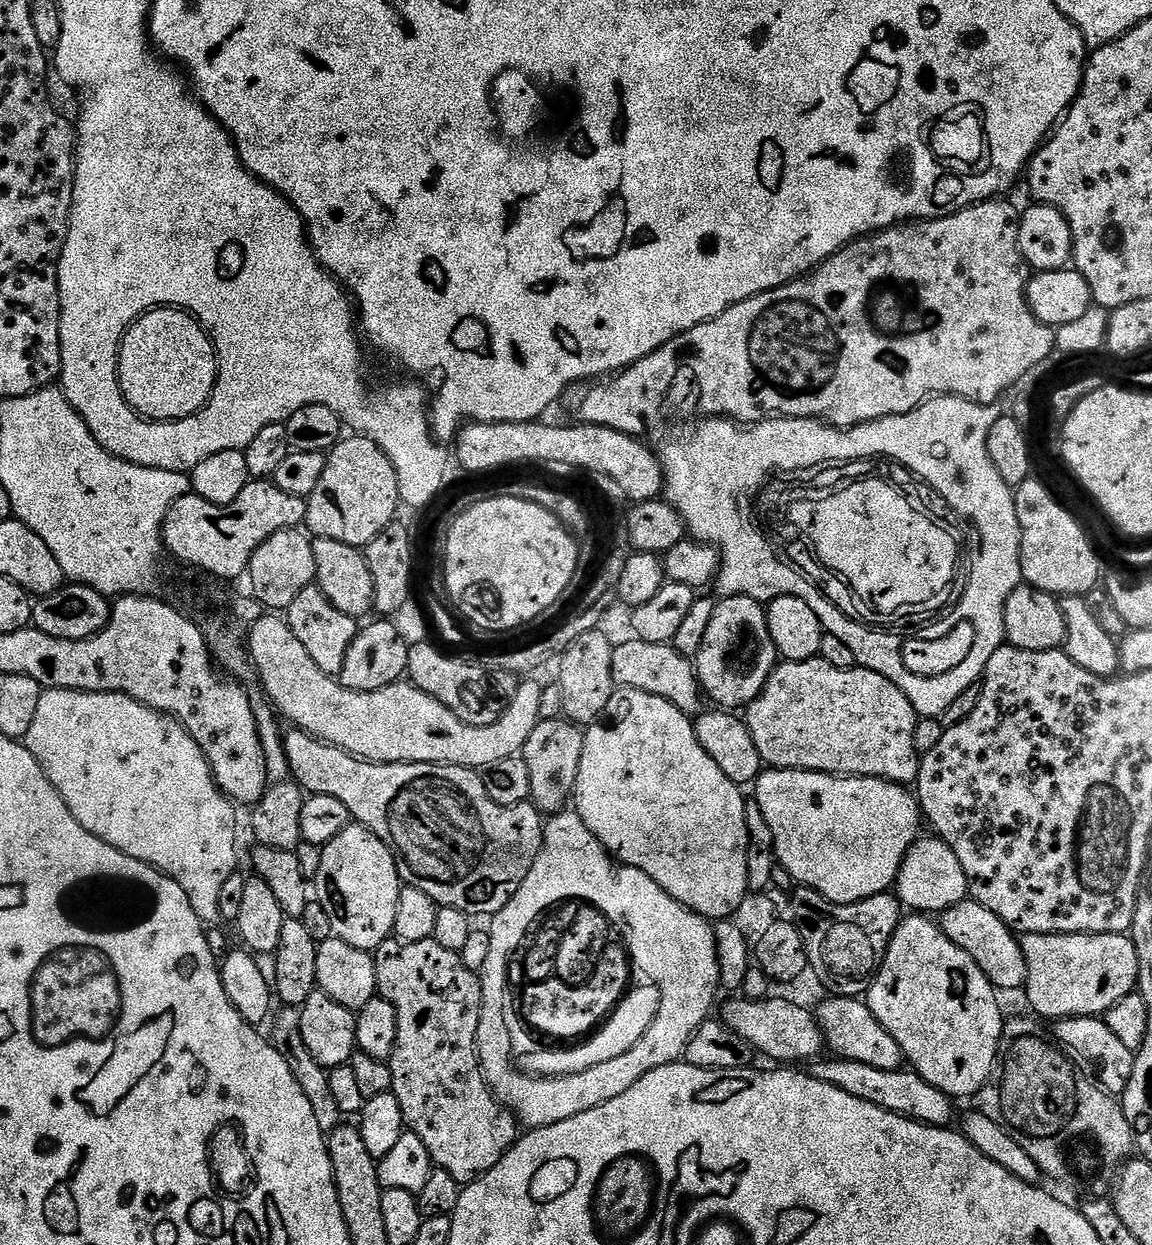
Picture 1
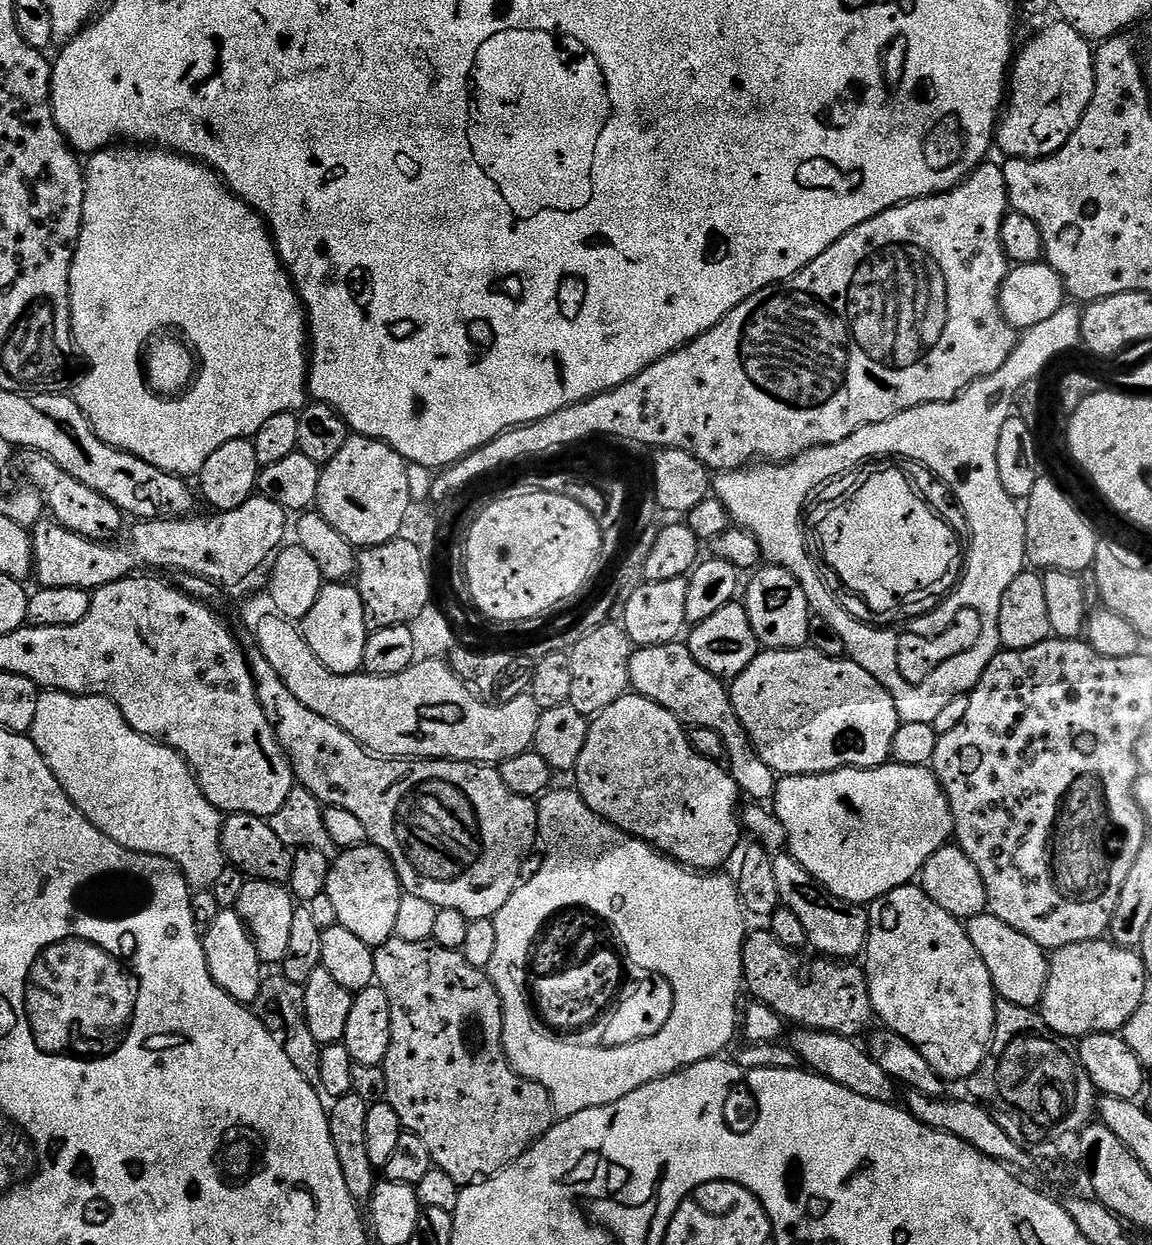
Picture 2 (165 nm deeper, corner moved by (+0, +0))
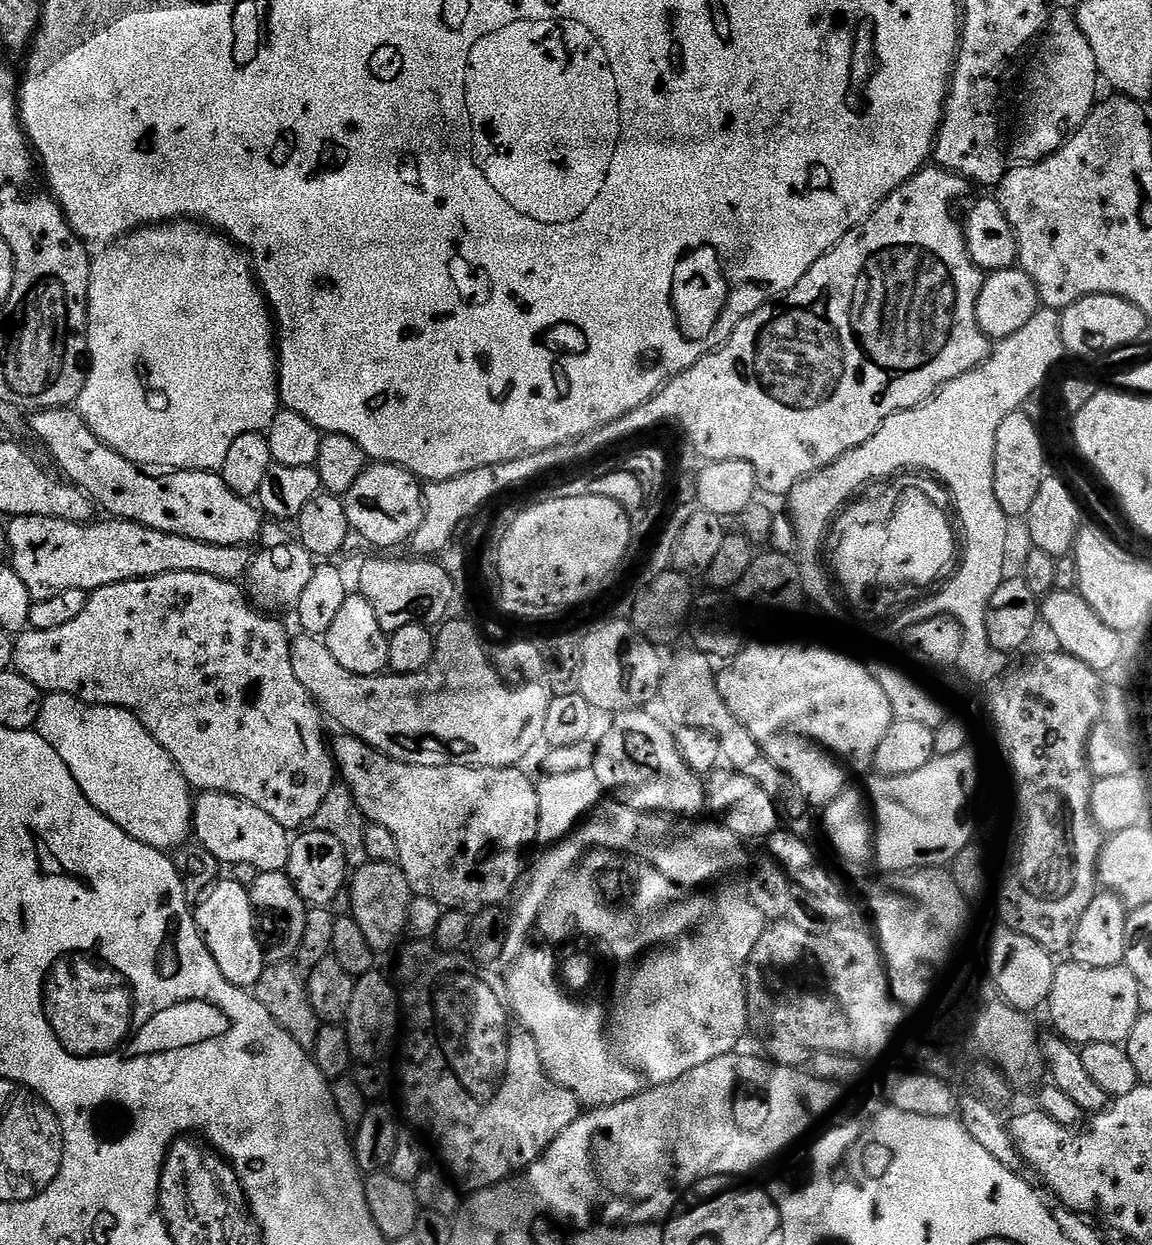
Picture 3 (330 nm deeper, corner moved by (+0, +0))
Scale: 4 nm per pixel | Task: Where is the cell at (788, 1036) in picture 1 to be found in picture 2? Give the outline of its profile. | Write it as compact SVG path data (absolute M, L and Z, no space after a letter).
M796 1030L790 1039L790 1047L799 1054L801 1061L818 1076L824 1076L836 1084L841 1084L854 1094L862 1094L862 1098L877 1100L883 1104L891 1104L897 1098L898 1085L874 1062L867 1051L856 1045L851 1036L840 1036L836 1032L817 1032L815 1030Z

